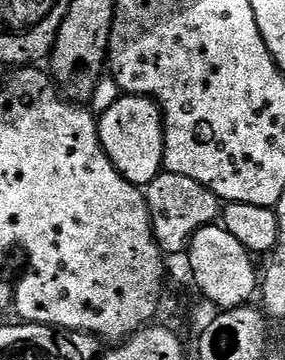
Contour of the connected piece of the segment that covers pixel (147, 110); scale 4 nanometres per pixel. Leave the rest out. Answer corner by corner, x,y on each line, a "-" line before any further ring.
118,95
106,112
100,113
99,138
107,158
127,182
144,186
163,171
165,163
165,118
161,106
148,96

